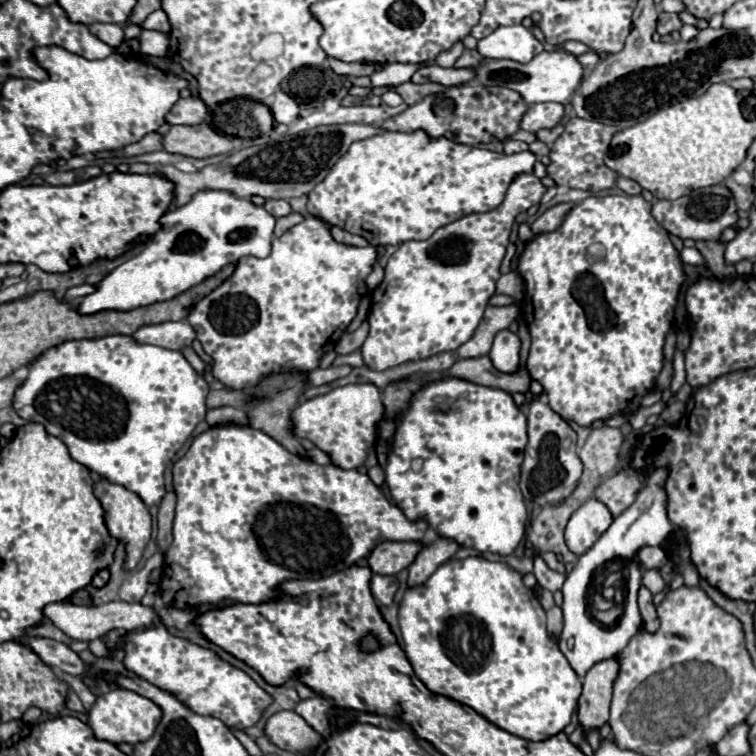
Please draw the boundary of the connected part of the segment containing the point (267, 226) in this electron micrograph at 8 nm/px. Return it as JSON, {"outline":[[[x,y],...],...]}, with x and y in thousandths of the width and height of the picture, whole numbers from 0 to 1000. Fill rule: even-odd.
{"outline":[[[265,251],[249,270],[222,278],[212,288],[214,302],[201,310],[190,331],[148,360],[143,360],[124,386],[103,402],[103,415],[127,415],[135,410],[169,413],[185,405],[228,397],[249,381],[283,365],[299,349],[323,339],[352,341],[357,336],[362,286],[325,262],[315,262],[302,251]]]}

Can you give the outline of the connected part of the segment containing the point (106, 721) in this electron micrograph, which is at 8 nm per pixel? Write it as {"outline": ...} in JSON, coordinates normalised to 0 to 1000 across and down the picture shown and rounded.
{"outline":[[[151,910],[135,921],[127,923],[116,942],[116,958],[124,966],[124,974],[130,979],[140,979],[148,984],[183,984],[196,976],[201,976],[206,960],[212,955],[212,937],[185,918],[164,910]]]}

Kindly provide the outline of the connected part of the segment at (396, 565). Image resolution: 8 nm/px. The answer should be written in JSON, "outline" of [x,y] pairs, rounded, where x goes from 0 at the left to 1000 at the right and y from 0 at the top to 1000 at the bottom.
{"outline":[[[508,717],[492,728],[487,735],[487,749],[497,759],[524,762],[548,743],[558,725],[558,717]]]}

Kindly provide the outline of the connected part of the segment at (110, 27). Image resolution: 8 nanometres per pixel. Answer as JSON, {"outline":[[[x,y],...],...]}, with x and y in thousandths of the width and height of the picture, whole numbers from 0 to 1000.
{"outline":[[[122,32],[119,42],[135,56],[140,56],[146,63],[156,63],[164,53],[164,40],[156,32]]]}

